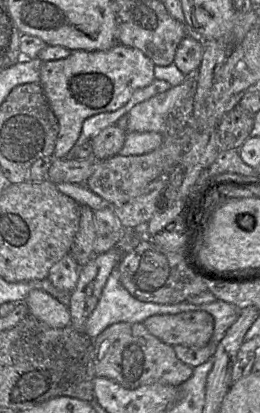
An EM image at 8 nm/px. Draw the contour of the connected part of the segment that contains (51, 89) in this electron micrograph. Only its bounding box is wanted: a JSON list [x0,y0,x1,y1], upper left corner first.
[39,43,155,158]

